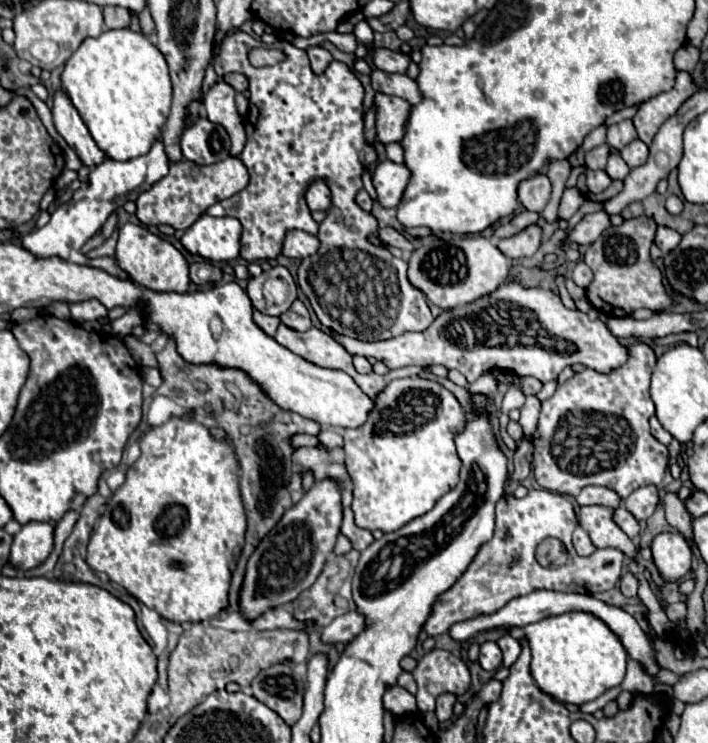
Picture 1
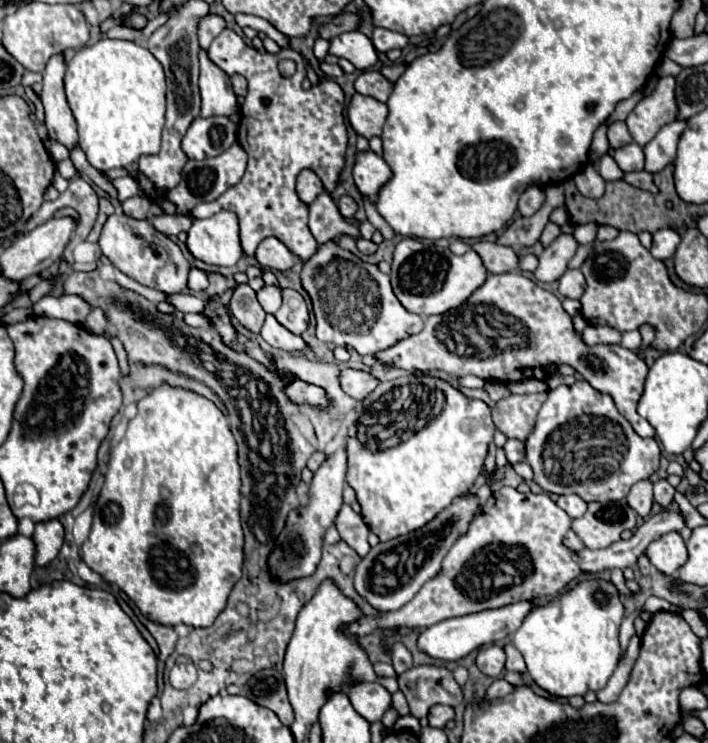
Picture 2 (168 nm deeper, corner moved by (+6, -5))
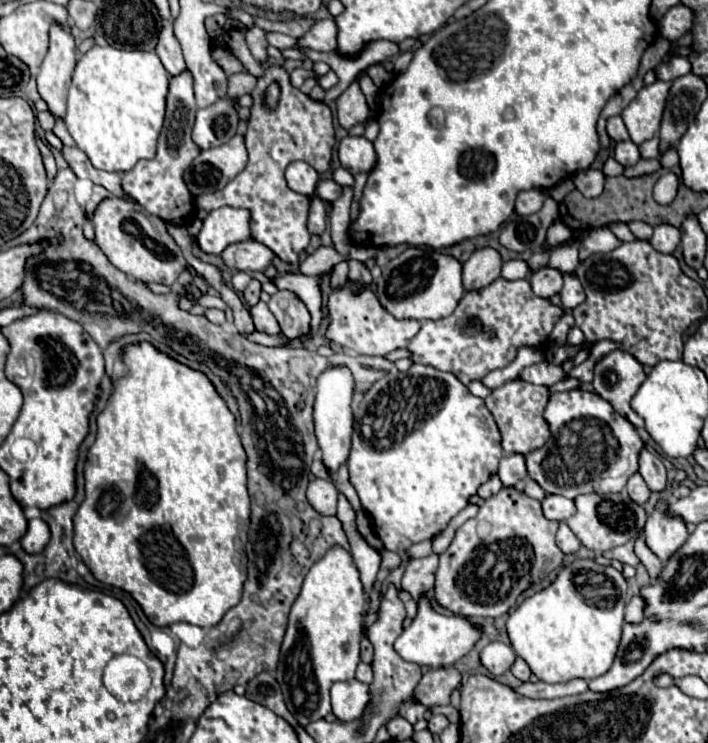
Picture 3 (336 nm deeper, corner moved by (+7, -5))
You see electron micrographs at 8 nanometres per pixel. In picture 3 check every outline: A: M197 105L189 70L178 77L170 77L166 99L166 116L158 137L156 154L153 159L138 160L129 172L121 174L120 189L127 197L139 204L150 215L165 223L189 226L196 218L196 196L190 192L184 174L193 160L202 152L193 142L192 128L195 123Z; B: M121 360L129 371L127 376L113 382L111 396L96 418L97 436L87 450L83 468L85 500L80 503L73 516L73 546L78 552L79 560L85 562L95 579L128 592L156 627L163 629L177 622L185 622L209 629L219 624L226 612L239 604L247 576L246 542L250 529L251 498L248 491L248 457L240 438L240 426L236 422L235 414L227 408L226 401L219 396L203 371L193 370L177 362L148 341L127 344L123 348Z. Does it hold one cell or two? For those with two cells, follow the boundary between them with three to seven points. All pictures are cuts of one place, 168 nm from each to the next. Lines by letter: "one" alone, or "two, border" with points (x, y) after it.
A: one
B: one

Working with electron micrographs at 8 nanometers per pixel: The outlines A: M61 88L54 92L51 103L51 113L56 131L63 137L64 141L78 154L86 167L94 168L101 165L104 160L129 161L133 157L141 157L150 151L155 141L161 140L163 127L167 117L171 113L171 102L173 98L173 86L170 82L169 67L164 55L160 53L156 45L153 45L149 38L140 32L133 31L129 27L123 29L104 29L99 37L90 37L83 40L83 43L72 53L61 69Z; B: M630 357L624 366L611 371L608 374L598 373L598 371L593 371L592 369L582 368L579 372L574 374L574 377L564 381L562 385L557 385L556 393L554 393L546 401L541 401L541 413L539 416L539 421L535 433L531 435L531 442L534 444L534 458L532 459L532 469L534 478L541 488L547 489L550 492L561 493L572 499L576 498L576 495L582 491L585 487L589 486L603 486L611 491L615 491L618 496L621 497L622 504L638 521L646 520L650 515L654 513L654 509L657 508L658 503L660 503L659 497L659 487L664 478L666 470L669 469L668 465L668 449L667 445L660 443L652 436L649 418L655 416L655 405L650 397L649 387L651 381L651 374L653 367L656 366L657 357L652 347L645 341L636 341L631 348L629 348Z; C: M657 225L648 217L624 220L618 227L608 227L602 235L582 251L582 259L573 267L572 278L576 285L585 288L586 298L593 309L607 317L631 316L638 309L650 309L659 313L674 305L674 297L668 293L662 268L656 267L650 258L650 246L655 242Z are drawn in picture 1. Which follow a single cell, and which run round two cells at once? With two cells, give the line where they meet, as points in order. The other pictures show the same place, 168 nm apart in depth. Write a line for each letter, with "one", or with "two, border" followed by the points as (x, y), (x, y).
A: two, border (60, 88), (67, 94), (91, 138), (107, 158)
B: two, border (657, 487), (653, 484), (639, 486), (622, 501)
C: two, border (582, 259), (591, 274), (587, 288)

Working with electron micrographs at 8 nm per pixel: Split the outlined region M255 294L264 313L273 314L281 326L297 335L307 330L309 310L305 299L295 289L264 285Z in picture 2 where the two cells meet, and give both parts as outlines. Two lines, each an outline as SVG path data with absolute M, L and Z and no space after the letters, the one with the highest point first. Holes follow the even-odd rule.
M264 285L255 294L264 313L276 314L282 307L283 295L279 285Z
M282 289L282 307L278 309L275 316L276 321L290 332L301 335L308 328L310 320L309 310L305 299L295 289Z

